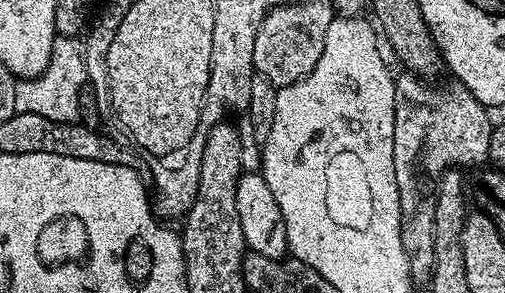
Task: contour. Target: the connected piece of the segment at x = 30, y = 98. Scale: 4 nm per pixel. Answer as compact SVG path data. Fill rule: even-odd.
M57 35L50 62L43 74L17 83L16 112L41 115L54 122L75 123L80 114L81 90L88 82L83 45L83 41L77 37Z

